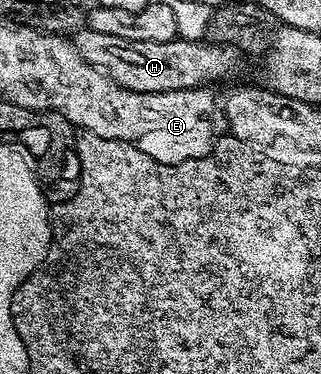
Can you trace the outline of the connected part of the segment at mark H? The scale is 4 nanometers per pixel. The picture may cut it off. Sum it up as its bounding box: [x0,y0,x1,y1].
[74,28,246,94]

